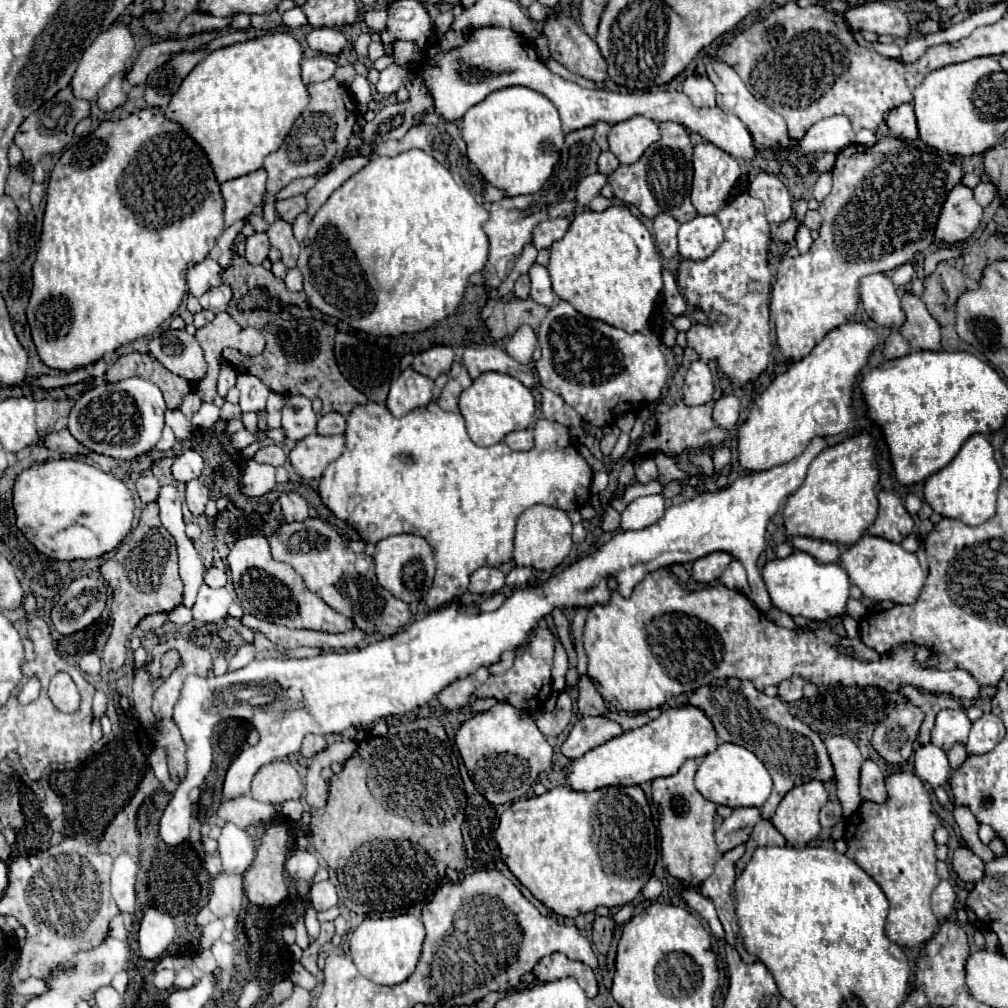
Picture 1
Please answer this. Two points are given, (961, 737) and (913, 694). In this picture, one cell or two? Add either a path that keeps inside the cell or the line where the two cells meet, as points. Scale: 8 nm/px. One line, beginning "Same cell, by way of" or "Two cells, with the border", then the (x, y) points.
Two cells, with the border (930, 742), (930, 734), (933, 730), (934, 722), (939, 711), (945, 710), (946, 708), (960, 709), (966, 707)

